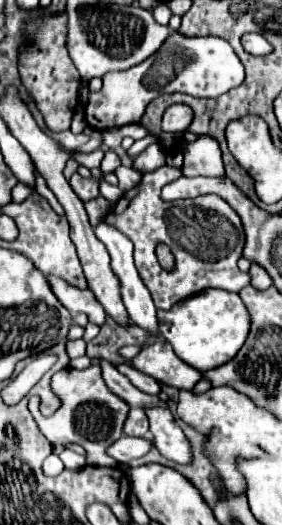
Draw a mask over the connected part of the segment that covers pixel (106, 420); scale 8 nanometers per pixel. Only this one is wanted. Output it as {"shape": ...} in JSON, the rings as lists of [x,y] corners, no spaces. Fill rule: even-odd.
{"shape":[[[90,365],[84,371],[66,367],[52,375],[54,393],[62,399],[62,407],[52,417],[36,417],[36,423],[44,437],[52,445],[78,443],[86,449],[86,463],[94,467],[114,467],[116,461],[106,455],[106,447],[122,437],[122,425],[130,411],[126,401],[116,397],[104,383],[98,365]]]}

